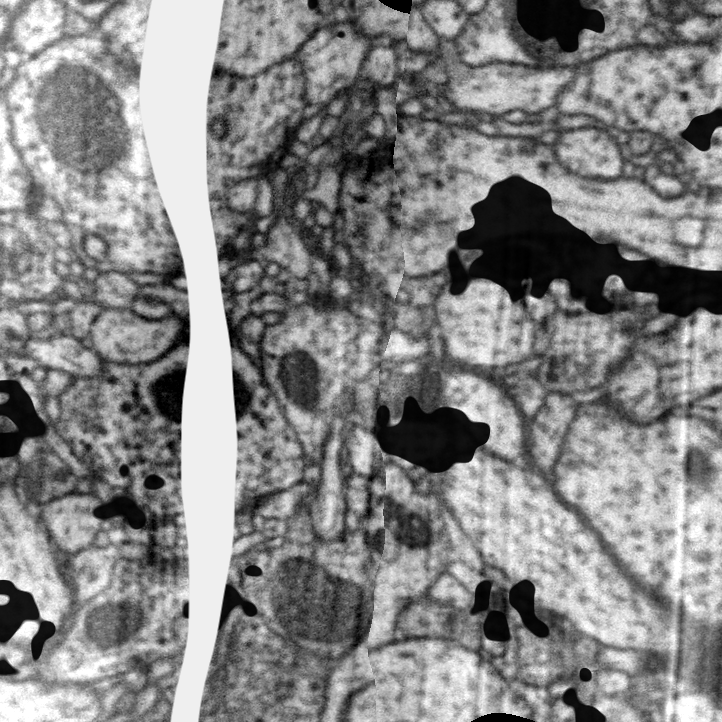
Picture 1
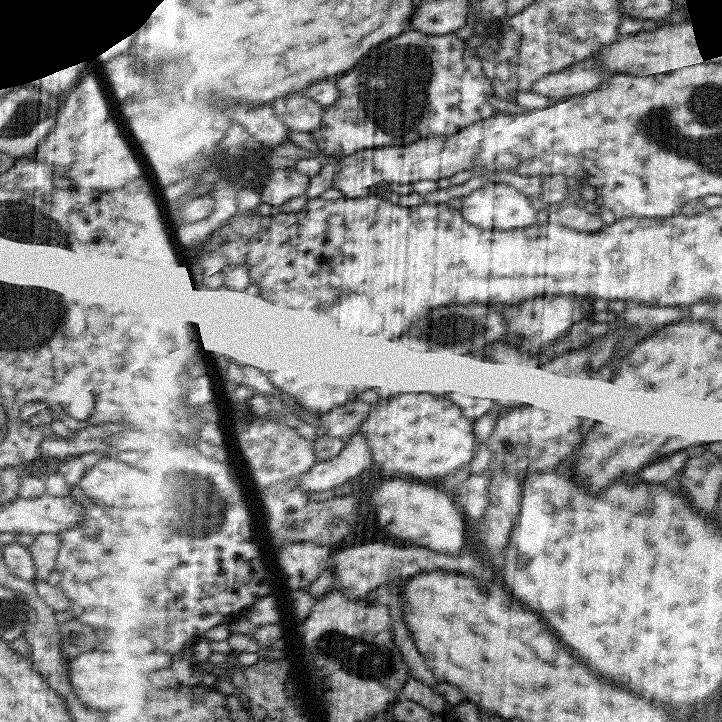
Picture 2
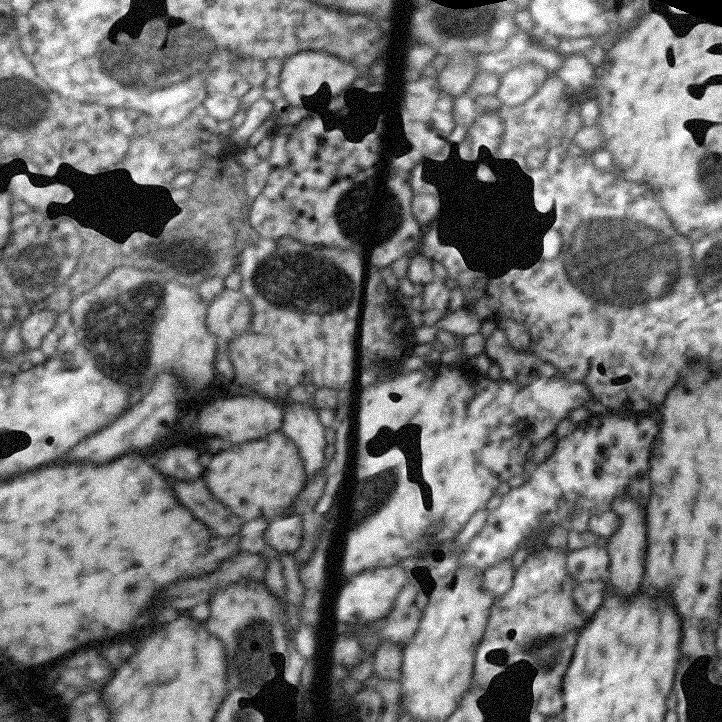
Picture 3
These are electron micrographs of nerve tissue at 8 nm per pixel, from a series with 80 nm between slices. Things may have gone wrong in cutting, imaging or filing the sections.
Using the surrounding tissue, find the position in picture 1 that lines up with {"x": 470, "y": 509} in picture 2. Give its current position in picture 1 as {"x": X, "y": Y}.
{"x": 523, "y": 406}

